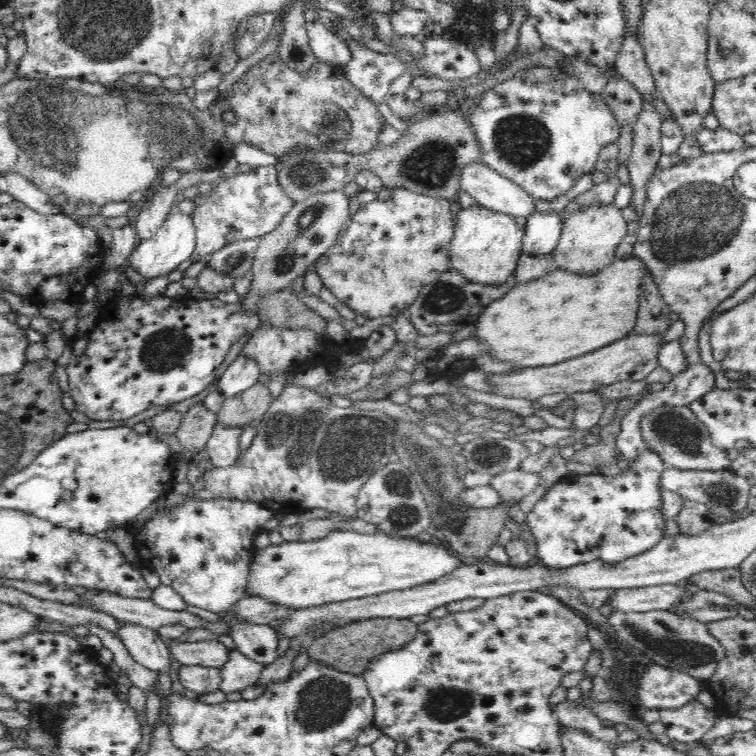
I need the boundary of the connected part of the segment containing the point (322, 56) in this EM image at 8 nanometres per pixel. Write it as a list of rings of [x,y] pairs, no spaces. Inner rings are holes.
[[[304,8],[305,25],[309,37],[309,46],[316,60],[322,63],[342,66],[352,60],[350,48],[344,38],[335,37],[322,24],[319,14],[313,8]]]

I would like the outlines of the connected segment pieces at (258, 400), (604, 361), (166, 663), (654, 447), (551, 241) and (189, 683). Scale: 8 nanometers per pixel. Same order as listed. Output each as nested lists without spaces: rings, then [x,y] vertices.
[[[258,382],[237,396],[225,400],[217,422],[224,427],[244,427],[261,420],[273,399],[267,382]]]
[[[631,334],[578,358],[550,366],[523,368],[513,374],[488,375],[486,378],[492,385],[490,394],[504,397],[525,398],[536,402],[537,398],[545,395],[567,393],[571,396],[576,392],[596,391],[602,386],[615,383],[646,379],[659,365],[658,352],[662,347],[662,335]]]
[[[132,623],[120,624],[118,631],[135,662],[154,672],[168,672],[171,666],[168,648],[154,629]]]
[[[664,406],[650,412],[650,415],[644,416],[644,419],[641,421],[641,432],[644,440],[646,440],[648,449],[656,452],[662,458],[667,469],[674,467],[680,470],[730,470],[731,468],[731,461],[728,460],[727,452],[721,450],[712,441],[711,435],[705,425],[699,421],[688,407]]]
[[[536,210],[521,223],[525,231],[522,254],[534,257],[552,255],[561,237],[562,218]]]
[[[181,666],[178,669],[178,680],[185,690],[192,690],[201,695],[220,691],[221,668],[206,666]]]

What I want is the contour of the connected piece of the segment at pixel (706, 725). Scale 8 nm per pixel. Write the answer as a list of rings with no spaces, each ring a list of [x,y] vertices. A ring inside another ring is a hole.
[[[697,699],[673,709],[659,709],[660,722],[664,723],[670,741],[684,742],[688,746],[699,742],[714,726],[717,714]]]

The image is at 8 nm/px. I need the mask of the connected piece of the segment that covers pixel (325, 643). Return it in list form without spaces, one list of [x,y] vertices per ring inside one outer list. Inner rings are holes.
[[[407,618],[362,619],[340,625],[315,638],[312,644],[307,647],[307,653],[310,661],[324,663],[334,670],[340,670],[350,675],[362,675],[374,658],[392,650],[401,649],[415,637],[419,630],[417,624]]]

